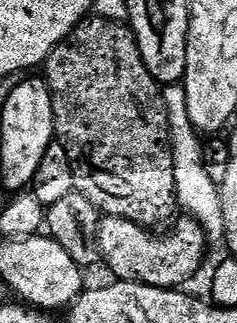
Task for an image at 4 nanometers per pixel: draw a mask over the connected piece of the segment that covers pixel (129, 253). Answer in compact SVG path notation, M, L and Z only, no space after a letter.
M113 215L101 218L100 232L96 238L99 254L102 259L104 255L117 280L145 283L151 287L183 288L188 285L184 283L190 282L199 273L200 266L204 263L204 250L210 246L210 240L198 220L183 218L177 218L174 226L168 229L173 231L165 230L163 233Z

